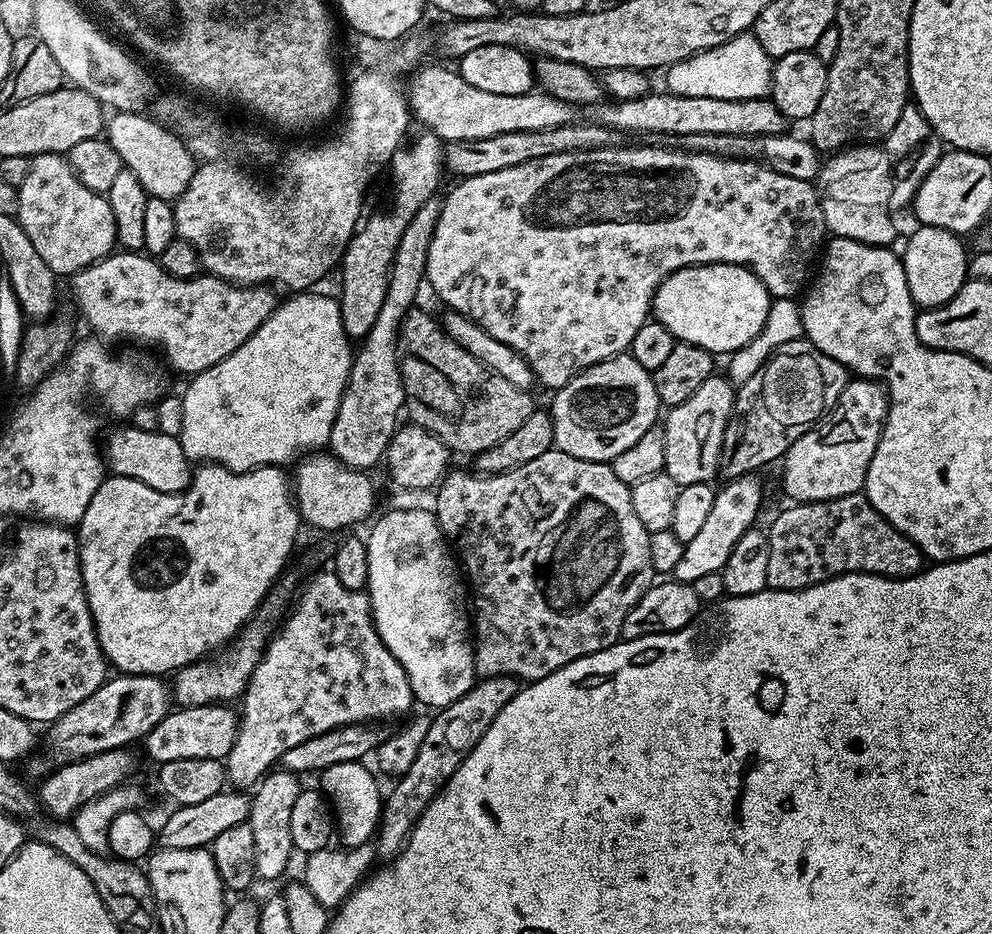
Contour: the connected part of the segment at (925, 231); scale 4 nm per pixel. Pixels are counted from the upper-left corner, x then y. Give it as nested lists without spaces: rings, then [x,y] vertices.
[[[917,227],[917,232],[908,240],[902,251],[904,269],[906,270],[906,286],[910,286],[910,298],[917,309],[937,308],[964,285],[969,279],[969,253],[964,253],[964,244],[955,232],[947,232],[941,228]]]

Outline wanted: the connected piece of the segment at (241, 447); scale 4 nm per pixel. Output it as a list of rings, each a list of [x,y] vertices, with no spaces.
[[[305,290],[299,294],[289,295],[290,298],[285,304],[284,301],[277,303],[276,309],[270,314],[270,318],[266,318],[266,322],[262,322],[262,326],[258,326],[258,330],[254,330],[254,334],[250,334],[250,338],[246,338],[246,342],[242,342],[242,346],[238,346],[238,350],[234,350],[234,354],[222,358],[222,362],[210,366],[204,372],[195,373],[189,379],[192,381],[189,382],[188,389],[183,389],[182,392],[184,409],[182,410],[182,430],[178,437],[182,450],[188,455],[189,460],[220,464],[232,472],[248,472],[252,468],[284,466],[287,465],[287,460],[299,461],[305,454],[311,453],[313,450],[323,449],[327,445],[330,430],[334,426],[334,418],[338,414],[340,400],[344,396],[348,372],[352,369],[354,348],[347,333],[343,330],[339,299],[332,297],[331,300],[330,297],[323,296],[322,293],[316,291],[320,290]]]

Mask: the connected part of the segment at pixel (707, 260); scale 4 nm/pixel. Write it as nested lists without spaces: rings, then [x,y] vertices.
[[[640,144],[637,148],[624,148],[625,146],[613,146],[611,148],[591,148],[581,152],[566,152],[564,154],[550,154],[550,158],[534,158],[534,162],[522,162],[522,166],[509,166],[507,170],[494,170],[494,174],[478,174],[477,176],[465,176],[454,188],[448,192],[448,197],[440,204],[440,216],[436,219],[436,229],[430,238],[430,250],[426,254],[426,277],[427,287],[436,291],[436,296],[442,303],[448,304],[449,309],[460,313],[465,313],[469,319],[474,321],[487,334],[493,335],[498,341],[505,343],[511,350],[516,351],[525,359],[526,363],[532,367],[535,379],[540,384],[544,383],[549,390],[555,390],[566,386],[570,378],[574,378],[582,370],[594,366],[611,356],[618,356],[627,353],[634,342],[634,334],[646,323],[650,316],[652,299],[658,290],[658,286],[670,274],[678,270],[688,268],[692,264],[742,264],[752,269],[756,277],[768,288],[769,293],[776,298],[792,298],[797,294],[800,287],[803,289],[809,283],[808,271],[812,268],[812,259],[817,259],[818,253],[825,247],[827,224],[823,220],[823,206],[820,204],[820,194],[817,185],[811,180],[799,180],[798,178],[786,178],[786,174],[778,174],[770,166],[766,166],[758,160],[735,160],[733,156],[715,156],[709,152],[686,152],[679,146],[673,148],[651,148],[648,144]]]

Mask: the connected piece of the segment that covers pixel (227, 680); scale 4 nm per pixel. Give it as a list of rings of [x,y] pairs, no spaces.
[[[284,582],[277,583],[260,604],[258,609],[259,618],[249,620],[232,637],[230,643],[219,655],[215,658],[198,660],[194,664],[188,664],[186,667],[179,669],[174,676],[176,681],[173,679],[170,684],[175,703],[179,707],[189,708],[190,706],[202,706],[203,704],[215,704],[217,702],[232,702],[228,700],[239,701],[248,688],[250,678],[254,674],[265,648],[268,647],[270,639],[268,624],[273,623],[272,625],[275,625],[289,611],[293,596],[294,592],[291,592],[284,585]]]

